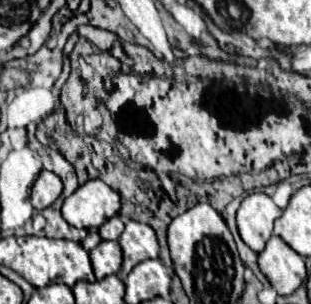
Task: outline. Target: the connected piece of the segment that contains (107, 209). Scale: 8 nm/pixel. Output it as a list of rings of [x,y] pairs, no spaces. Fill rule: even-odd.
[[[93,179],[63,201],[63,219],[77,229],[99,229],[107,219],[119,215],[121,197],[107,183]]]

